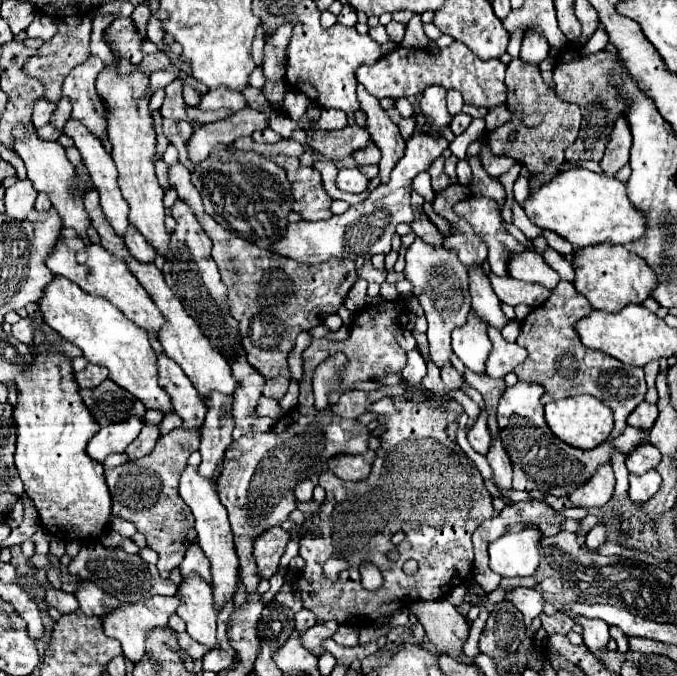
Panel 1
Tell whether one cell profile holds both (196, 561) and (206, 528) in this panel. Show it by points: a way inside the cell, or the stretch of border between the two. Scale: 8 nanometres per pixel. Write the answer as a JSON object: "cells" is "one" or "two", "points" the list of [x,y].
{"cells":"two","points":[[196,542],[210,561],[213,578],[212,586]]}

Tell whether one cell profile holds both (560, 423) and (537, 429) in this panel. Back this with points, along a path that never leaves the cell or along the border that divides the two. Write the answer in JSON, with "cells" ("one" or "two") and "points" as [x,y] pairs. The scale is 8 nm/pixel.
{"cells":"two","points":[[544,406],[544,416],[549,429],[567,445],[572,445],[577,449],[591,450],[608,440]]}

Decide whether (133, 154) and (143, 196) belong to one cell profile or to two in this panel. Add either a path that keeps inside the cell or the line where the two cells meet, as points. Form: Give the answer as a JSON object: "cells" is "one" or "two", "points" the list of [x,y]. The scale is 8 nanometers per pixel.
{"cells":"one","points":[[132,176]]}

